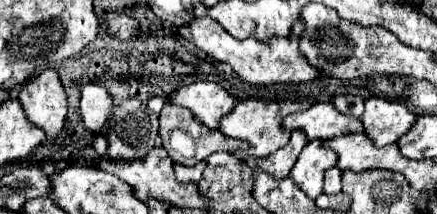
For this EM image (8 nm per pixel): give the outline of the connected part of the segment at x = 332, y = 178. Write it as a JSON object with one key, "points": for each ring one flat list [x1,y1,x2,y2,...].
{"points":[[331,167,325,171,325,187,323,193,335,195,341,191,341,171,337,167]]}

